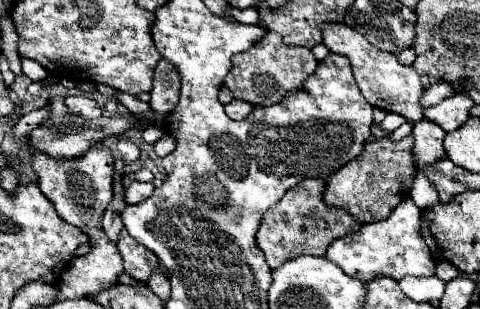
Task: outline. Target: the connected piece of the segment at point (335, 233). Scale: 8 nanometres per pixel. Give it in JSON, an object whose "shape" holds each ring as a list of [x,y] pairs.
{"shape":[[[302,179],[296,187],[286,191],[284,199],[278,201],[276,207],[266,211],[258,231],[258,247],[264,251],[266,261],[272,269],[300,255],[324,257],[326,247],[334,239],[350,235],[360,229],[360,221],[346,213],[346,209],[330,207],[324,203],[324,189],[326,189],[324,179]]]}

